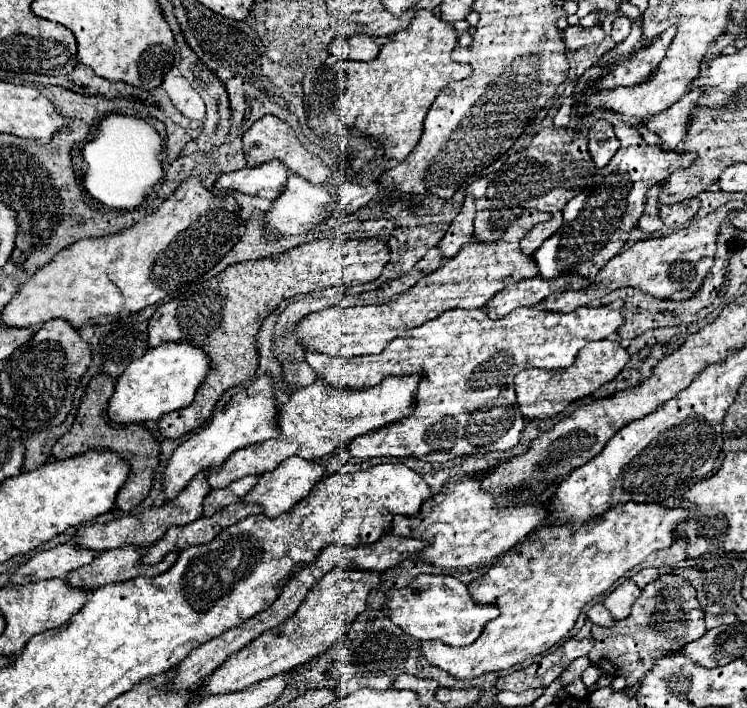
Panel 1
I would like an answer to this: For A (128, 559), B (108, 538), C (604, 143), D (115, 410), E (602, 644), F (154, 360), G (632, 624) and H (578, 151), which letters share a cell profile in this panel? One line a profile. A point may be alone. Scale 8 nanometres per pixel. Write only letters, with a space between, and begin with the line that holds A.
A
B
C
D F
E G
H

